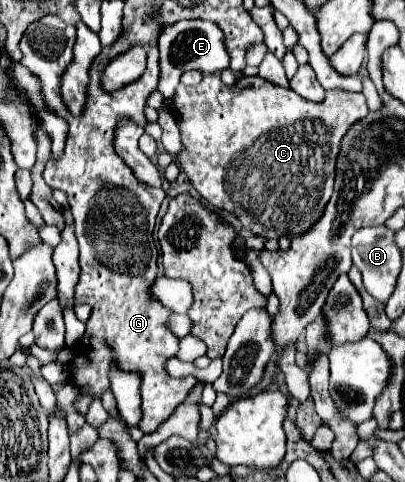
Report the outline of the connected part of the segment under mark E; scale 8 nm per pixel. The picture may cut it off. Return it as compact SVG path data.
M181 20L173 26L167 26L159 36L159 52L161 52L161 82L159 92L165 98L175 94L179 86L179 76L185 70L201 70L203 74L221 74L229 68L229 52L225 48L223 30L215 22L207 20Z

